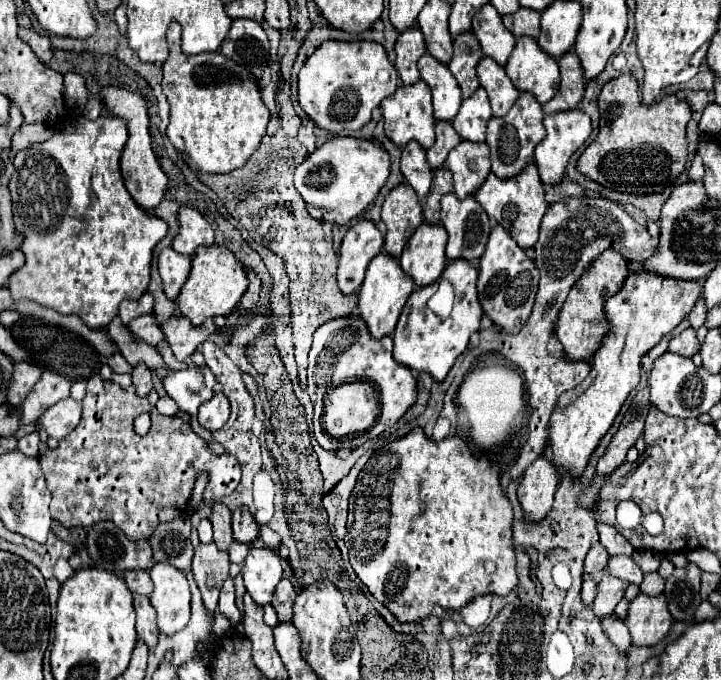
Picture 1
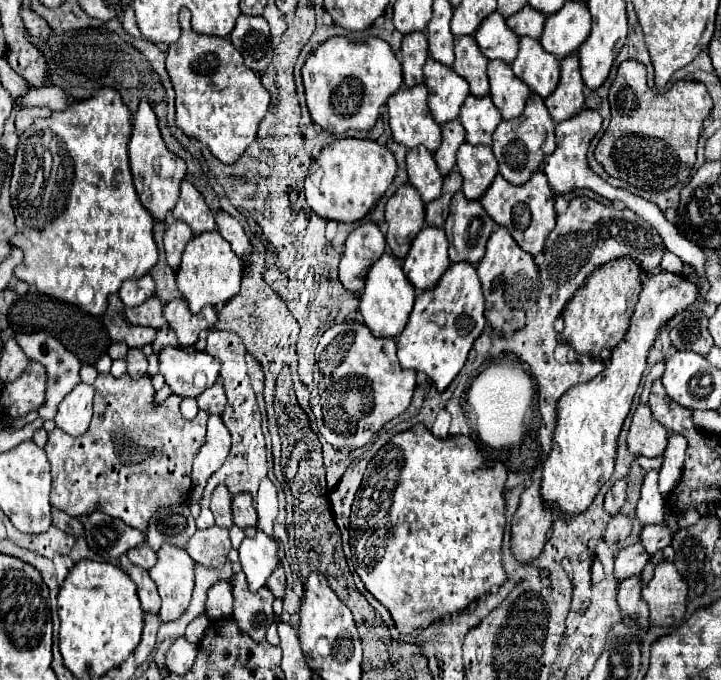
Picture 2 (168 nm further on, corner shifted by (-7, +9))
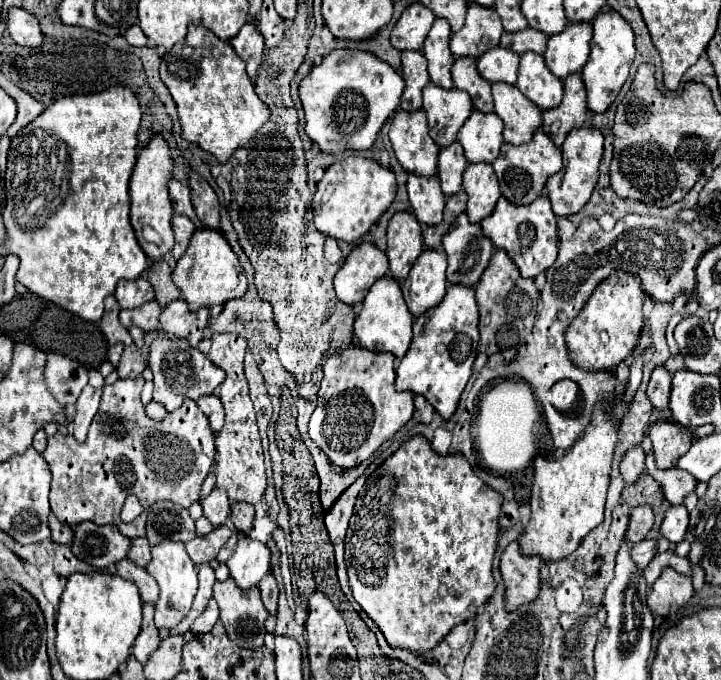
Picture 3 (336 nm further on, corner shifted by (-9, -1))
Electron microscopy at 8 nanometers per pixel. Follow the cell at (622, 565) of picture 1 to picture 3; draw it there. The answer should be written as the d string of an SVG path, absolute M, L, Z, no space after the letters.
M672 506L660 526L660 534L666 536L670 542L682 542L688 528L688 510L686 506Z

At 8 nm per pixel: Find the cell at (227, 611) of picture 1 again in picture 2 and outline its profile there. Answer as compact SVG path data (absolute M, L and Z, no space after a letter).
M220 580L216 586L212 586L208 590L208 600L206 600L206 614L214 620L214 618L224 618L224 616L232 616L232 584L228 580Z

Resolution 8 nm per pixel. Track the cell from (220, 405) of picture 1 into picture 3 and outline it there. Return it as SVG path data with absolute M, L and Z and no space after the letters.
M204 396L200 400L196 400L198 408L206 414L208 418L208 424L210 424L210 430L214 434L220 432L220 426L224 422L224 410L222 410L222 402L218 396Z

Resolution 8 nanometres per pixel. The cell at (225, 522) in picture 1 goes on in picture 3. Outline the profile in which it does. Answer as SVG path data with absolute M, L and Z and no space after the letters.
M214 488L206 498L200 500L200 506L202 506L202 512L210 520L212 526L220 526L220 524L224 524L228 520L230 500L224 494L224 490Z

